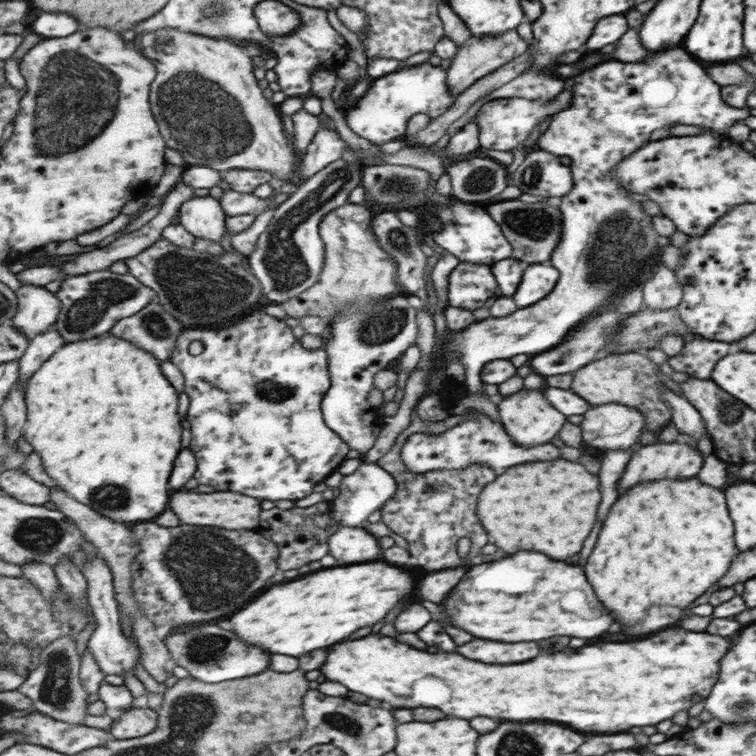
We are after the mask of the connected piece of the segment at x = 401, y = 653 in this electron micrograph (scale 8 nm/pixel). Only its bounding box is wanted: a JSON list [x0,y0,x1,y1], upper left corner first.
[319,628,737,734]

